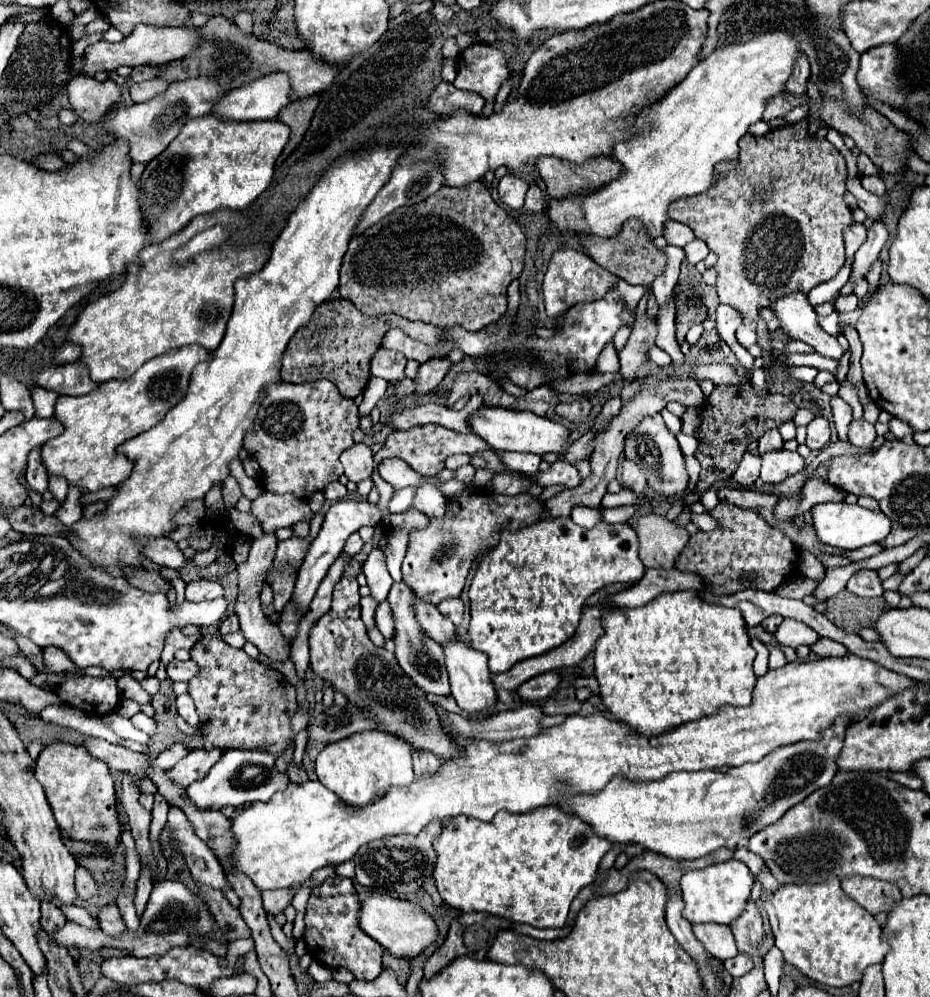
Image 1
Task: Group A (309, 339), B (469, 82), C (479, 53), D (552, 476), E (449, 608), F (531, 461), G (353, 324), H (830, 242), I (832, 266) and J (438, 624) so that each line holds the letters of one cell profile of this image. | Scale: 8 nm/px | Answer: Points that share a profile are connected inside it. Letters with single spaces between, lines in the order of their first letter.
A G
B C
D
E
F
H I
J

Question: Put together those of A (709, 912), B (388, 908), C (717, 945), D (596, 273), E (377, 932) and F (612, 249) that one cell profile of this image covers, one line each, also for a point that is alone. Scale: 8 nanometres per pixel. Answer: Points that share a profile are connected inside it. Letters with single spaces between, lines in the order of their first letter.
A
B E
C
D
F

